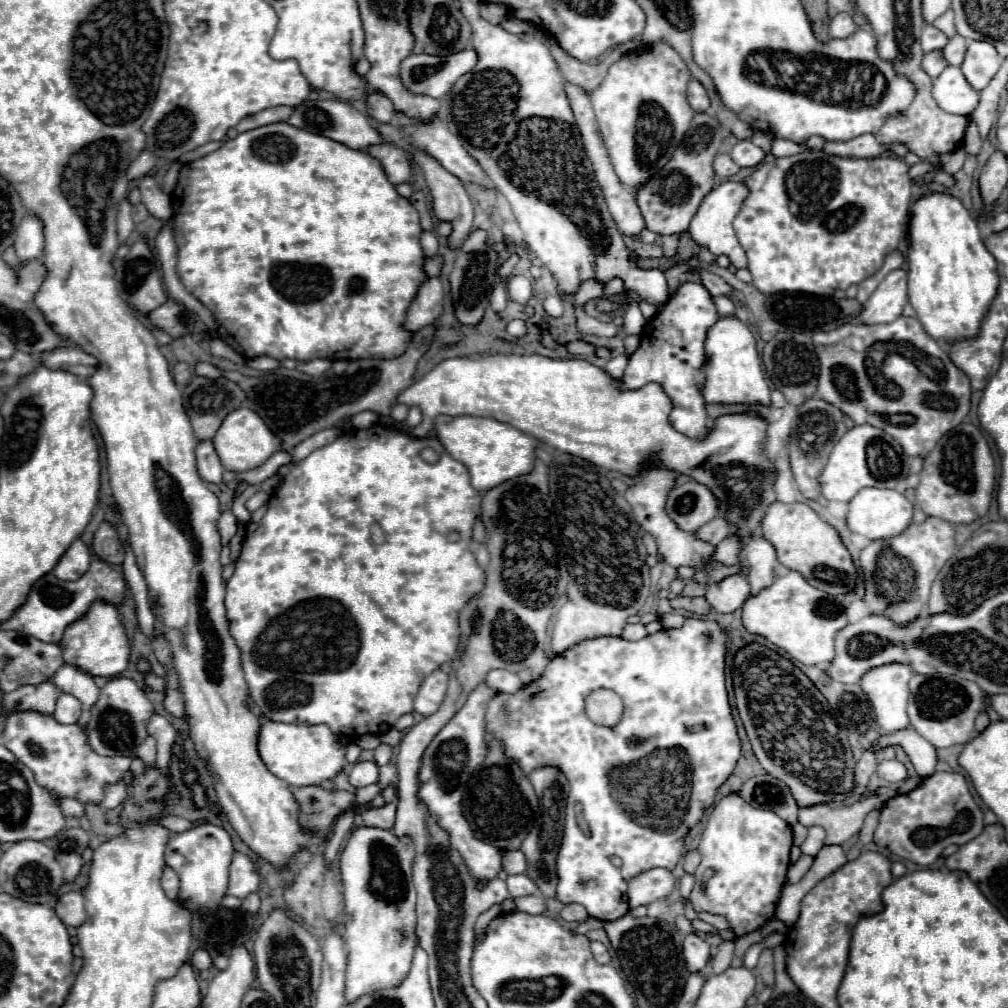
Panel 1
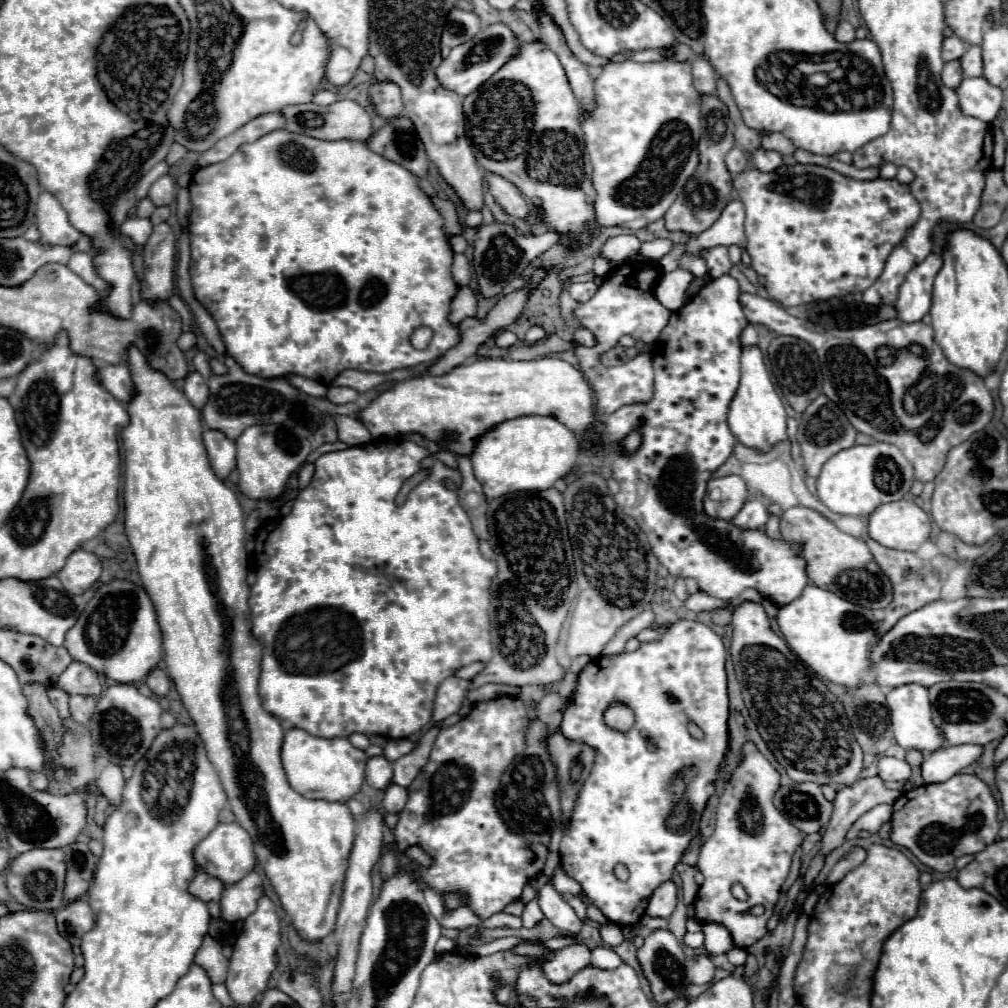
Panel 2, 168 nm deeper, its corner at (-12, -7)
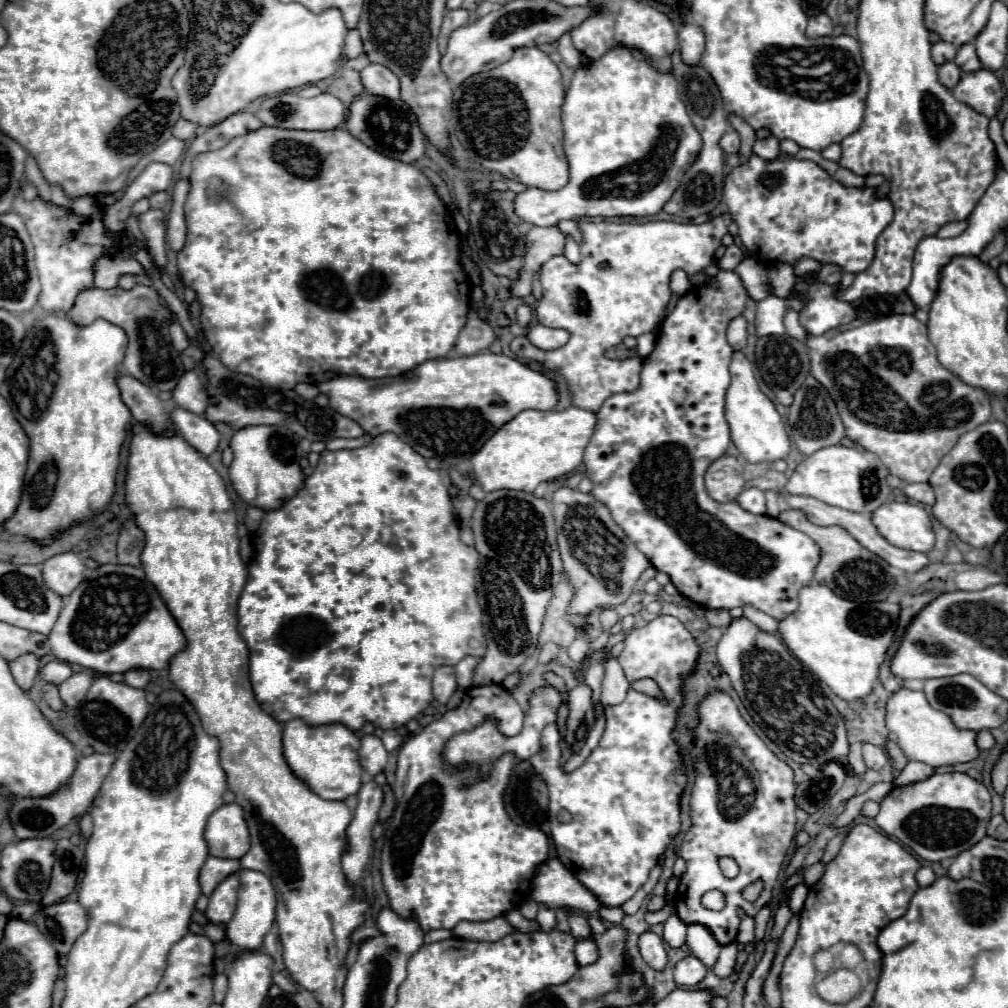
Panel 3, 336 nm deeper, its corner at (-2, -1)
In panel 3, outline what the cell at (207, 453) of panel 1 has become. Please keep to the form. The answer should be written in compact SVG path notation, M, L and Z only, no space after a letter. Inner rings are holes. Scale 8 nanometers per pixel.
M174 407L172 413L172 423L176 425L178 433L204 457L210 457L220 443L220 433L216 431L214 423L210 423L204 415L188 413L186 409Z

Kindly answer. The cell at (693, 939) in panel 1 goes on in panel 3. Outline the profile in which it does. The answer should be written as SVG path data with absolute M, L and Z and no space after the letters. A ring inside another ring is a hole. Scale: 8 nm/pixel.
M688 955L684 957L678 965L676 965L676 971L674 971L674 979L678 985L686 985L686 987L694 987L698 985L706 975L706 965L694 957L694 955Z

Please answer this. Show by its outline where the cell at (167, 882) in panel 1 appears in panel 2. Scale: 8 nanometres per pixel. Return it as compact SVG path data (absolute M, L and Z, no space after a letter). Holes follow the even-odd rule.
M200 871L190 883L190 893L200 897L202 901L220 901L222 889L224 889L224 883L220 887L220 879L208 875L206 871Z

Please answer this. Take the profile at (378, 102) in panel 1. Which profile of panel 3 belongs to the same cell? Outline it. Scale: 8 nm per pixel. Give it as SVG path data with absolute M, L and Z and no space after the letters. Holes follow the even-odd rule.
M370 63L366 69L360 71L360 79L362 79L364 89L370 95L384 97L384 99L398 99L400 97L398 77L390 69L384 69L384 65Z

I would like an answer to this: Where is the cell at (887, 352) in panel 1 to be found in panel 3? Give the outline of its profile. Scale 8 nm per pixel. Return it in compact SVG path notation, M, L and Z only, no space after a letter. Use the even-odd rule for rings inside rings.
M888 315L888 317L880 317L880 319L870 319L870 321L856 319L850 325L860 325L860 327L838 329L838 331L834 331L832 337L830 337L830 333L808 335L806 337L806 347L808 347L808 355L810 355L810 365L812 365L812 377L818 379L824 385L824 389L830 393L830 397L836 401L840 419L844 421L844 427L846 427L846 435L854 443L860 443L864 449L876 453L884 461L884 465L888 465L888 471L892 475L900 477L902 481L906 481L906 483L924 483L924 481L928 481L928 477L936 469L938 461L952 449L952 445L956 445L956 441L958 441L958 437L962 433L972 431L972 429L976 429L978 425L982 425L982 423L986 423L990 419L990 399L988 399L988 393L984 389L966 385L952 371L948 371L946 367L940 365L940 361L936 359L936 347L928 339L926 325L920 323L914 315Z

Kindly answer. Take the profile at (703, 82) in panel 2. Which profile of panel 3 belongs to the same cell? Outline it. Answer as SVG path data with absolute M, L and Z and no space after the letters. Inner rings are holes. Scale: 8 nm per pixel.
M682 25L678 29L678 41L680 41L680 55L686 65L698 65L704 53L704 35L700 33L700 27L696 25Z

